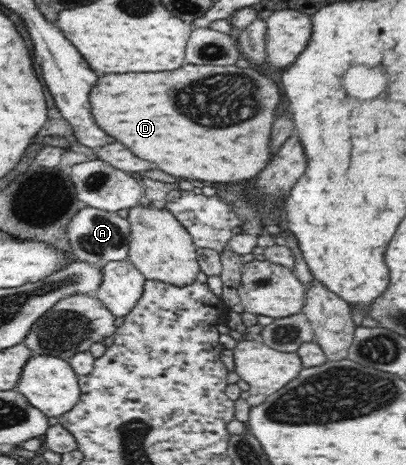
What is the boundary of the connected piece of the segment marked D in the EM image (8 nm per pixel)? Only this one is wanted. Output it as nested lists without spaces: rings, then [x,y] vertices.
[[[184,64],[176,71],[145,74],[106,74],[98,77],[89,93],[96,123],[117,142],[125,144],[139,158],[153,162],[159,170],[178,180],[199,180],[205,184],[251,182],[271,160],[271,124],[281,94],[275,81],[263,72],[236,65]]]

